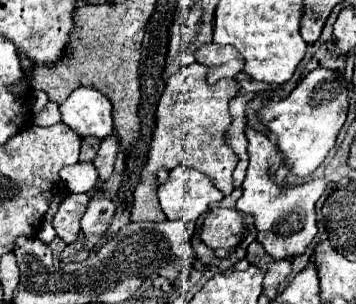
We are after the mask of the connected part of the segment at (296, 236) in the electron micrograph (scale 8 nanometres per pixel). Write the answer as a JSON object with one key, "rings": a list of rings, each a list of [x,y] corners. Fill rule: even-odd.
{"rings":[[[246,127],[246,137],[248,137],[250,165],[246,171],[246,179],[242,183],[243,193],[236,203],[236,208],[238,211],[248,211],[256,217],[258,243],[262,243],[268,255],[272,255],[274,259],[296,257],[306,251],[306,247],[318,233],[314,205],[324,193],[326,181],[314,179],[312,183],[304,183],[296,187],[276,185],[268,175],[268,157],[276,153],[276,147],[270,143],[270,139],[264,133],[254,131],[250,127]]]}

